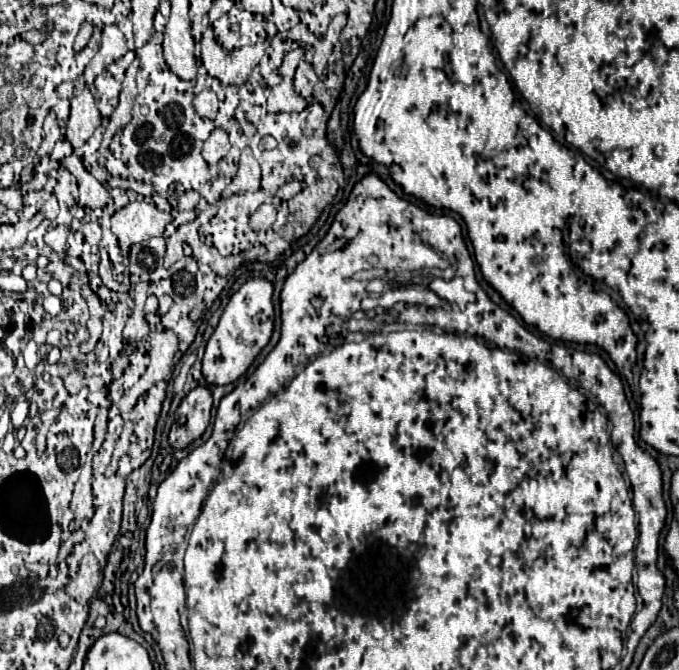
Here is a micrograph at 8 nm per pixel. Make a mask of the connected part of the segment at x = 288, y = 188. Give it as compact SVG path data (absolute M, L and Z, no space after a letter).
M292 180L281 186L277 190L276 195L280 199L283 199L283 201L286 201L293 198L298 193L301 194L301 190L302 190L302 183L297 180Z

